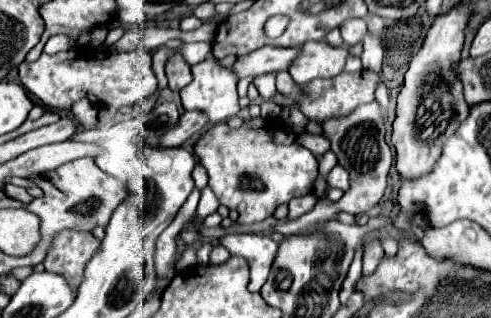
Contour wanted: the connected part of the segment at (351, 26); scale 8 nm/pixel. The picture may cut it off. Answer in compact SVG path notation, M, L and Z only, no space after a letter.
M345 20L345 24L341 24L341 36L343 36L343 42L345 46L353 46L357 42L363 40L365 32L367 32L367 24L365 20Z

